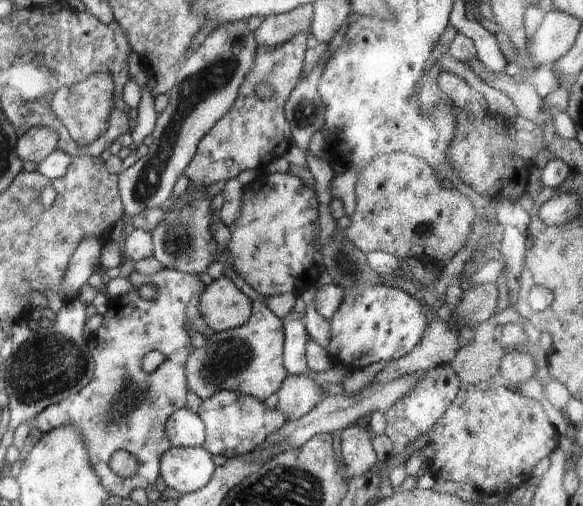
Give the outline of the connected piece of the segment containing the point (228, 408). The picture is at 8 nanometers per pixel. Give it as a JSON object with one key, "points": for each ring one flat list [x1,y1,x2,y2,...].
{"points":[[227,389,217,391,209,398,203,399,196,413,203,421,206,432,203,448,212,456,223,455,226,459,251,454,253,450,259,448,264,443,269,434,277,431,288,420,287,415,281,413,277,407,266,408,264,402,257,400,255,397]]}

